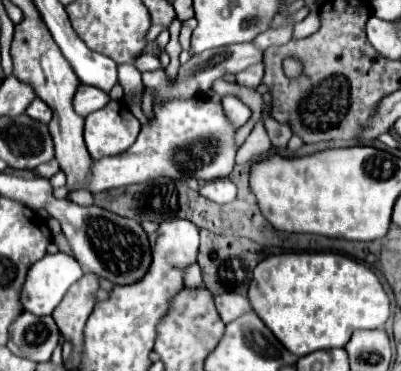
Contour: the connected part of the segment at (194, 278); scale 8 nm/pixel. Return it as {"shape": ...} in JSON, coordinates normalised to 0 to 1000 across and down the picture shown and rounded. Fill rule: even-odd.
{"shape":[[[484,712],[479,722],[464,728],[464,771],[469,776],[499,776],[504,771],[504,739],[499,739],[494,712]]]}

